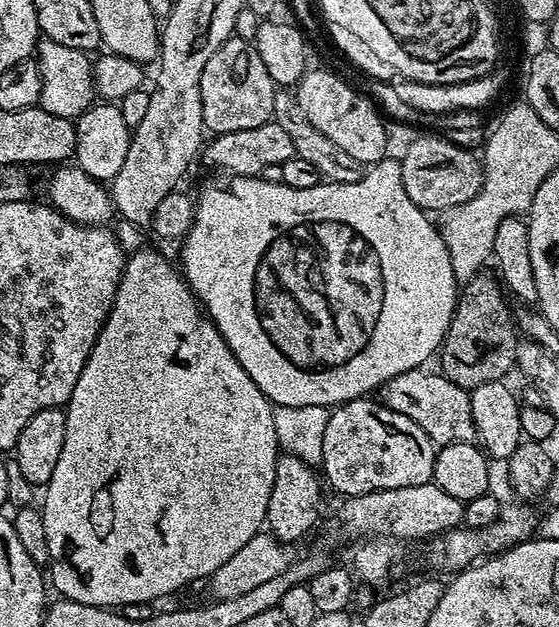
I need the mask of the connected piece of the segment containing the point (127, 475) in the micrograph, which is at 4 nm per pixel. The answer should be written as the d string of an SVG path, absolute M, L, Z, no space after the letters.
M137 251L134 255L130 254L126 258L125 271L121 275L113 307L109 311L103 329L97 334L97 340L87 357L87 365L83 369L83 373L79 373L79 381L75 381L75 393L71 393L69 402L64 408L67 437L63 437L63 453L59 453L59 462L55 464L55 473L51 473L51 481L44 484L45 504L40 504L39 510L43 517L43 526L47 528L47 549L49 550L47 575L51 580L52 590L54 587L58 591L56 593L58 596L71 601L79 601L83 605L120 609L123 605L131 605L132 603L153 603L158 601L157 599L163 598L164 595L173 595L176 591L183 590L188 583L193 583L196 579L208 580L215 573L215 569L219 569L219 565L223 565L223 561L231 561L231 557L235 557L235 553L239 553L239 549L243 549L243 545L247 545L247 541L251 541L251 537L258 535L266 526L267 501L271 501L271 485L275 485L275 465L279 458L279 448L275 437L275 421L273 420L274 404L269 402L269 398L259 389L259 385L255 385L255 381L251 381L251 377L247 377L247 369L243 369L243 365L239 365L235 353L231 353L227 341L219 333L213 320L205 314L201 304L197 302L197 297L190 289L184 274L174 264L173 267L157 251Z

